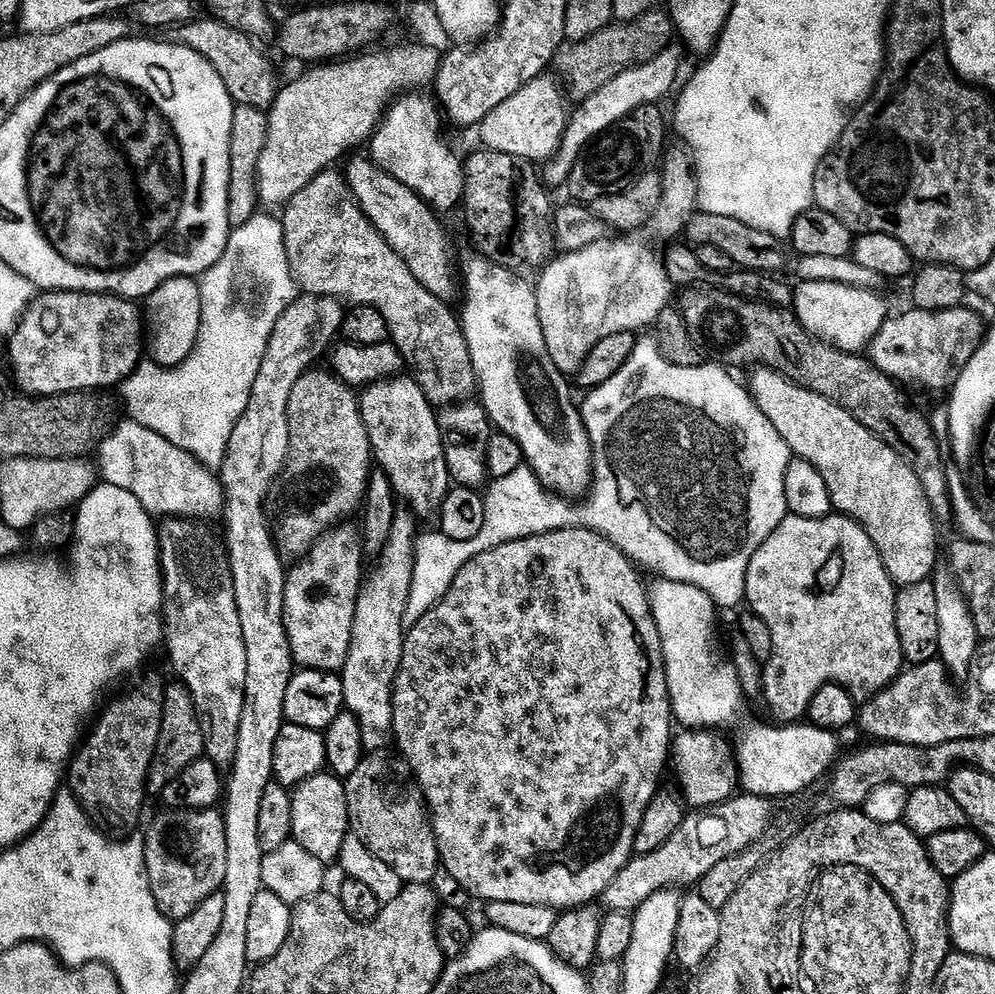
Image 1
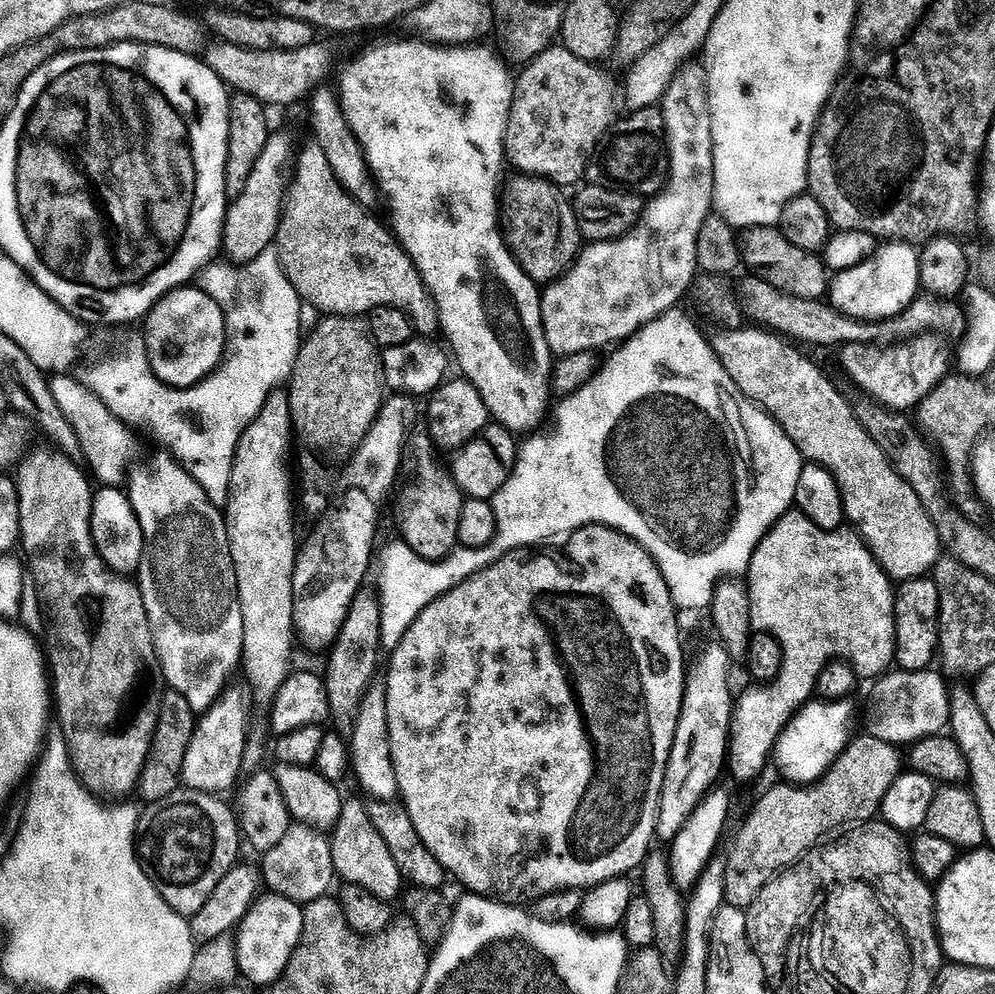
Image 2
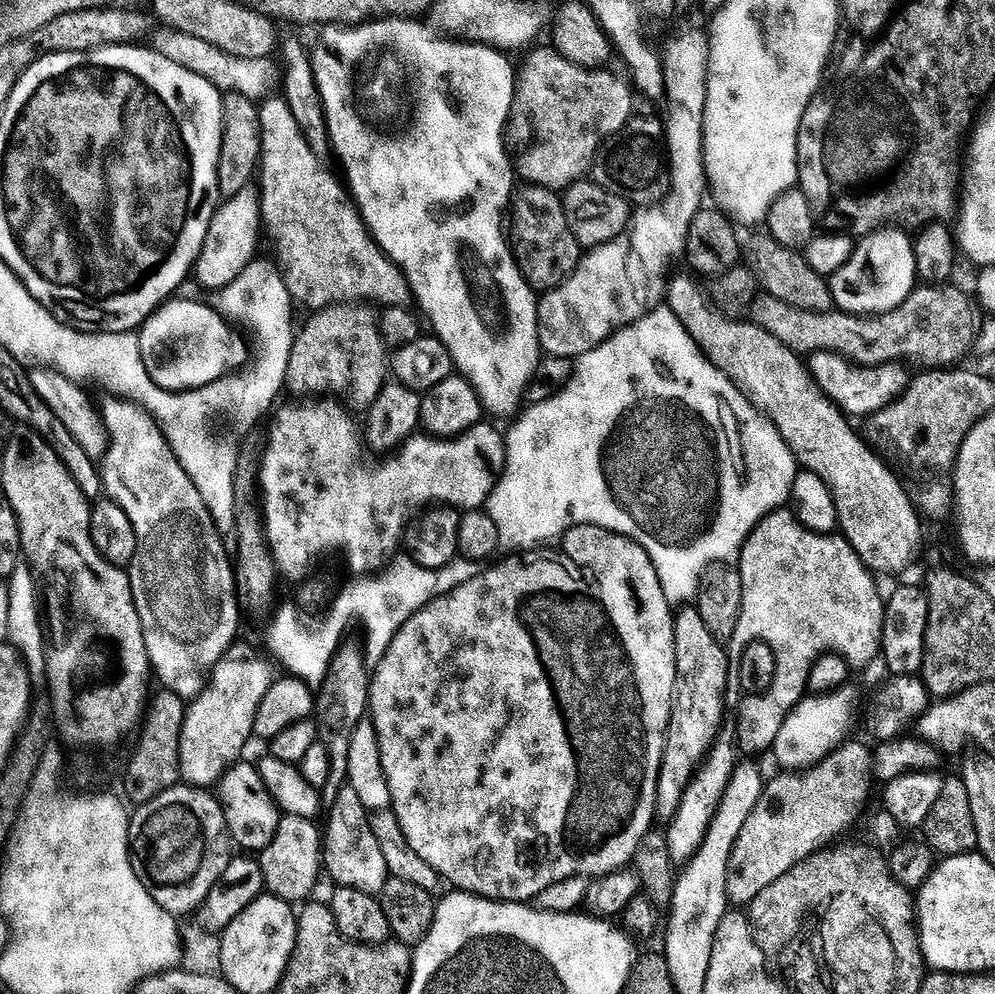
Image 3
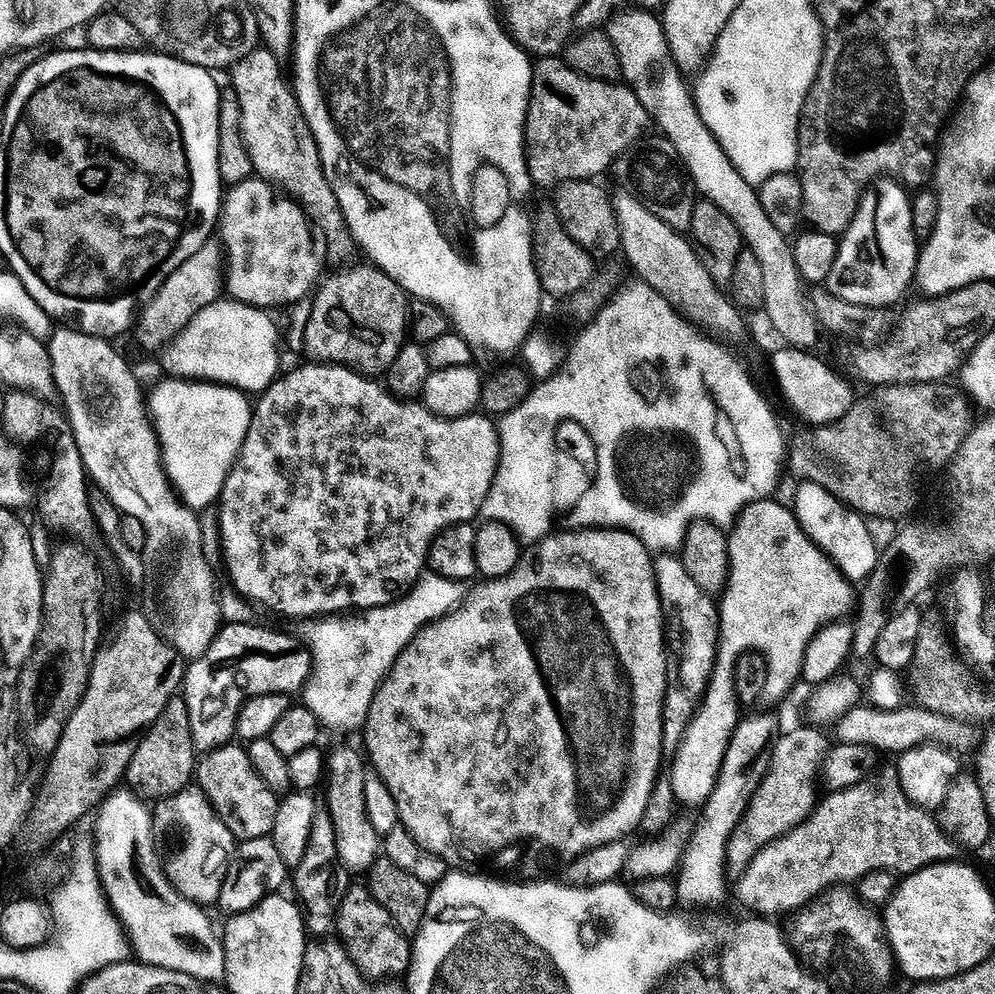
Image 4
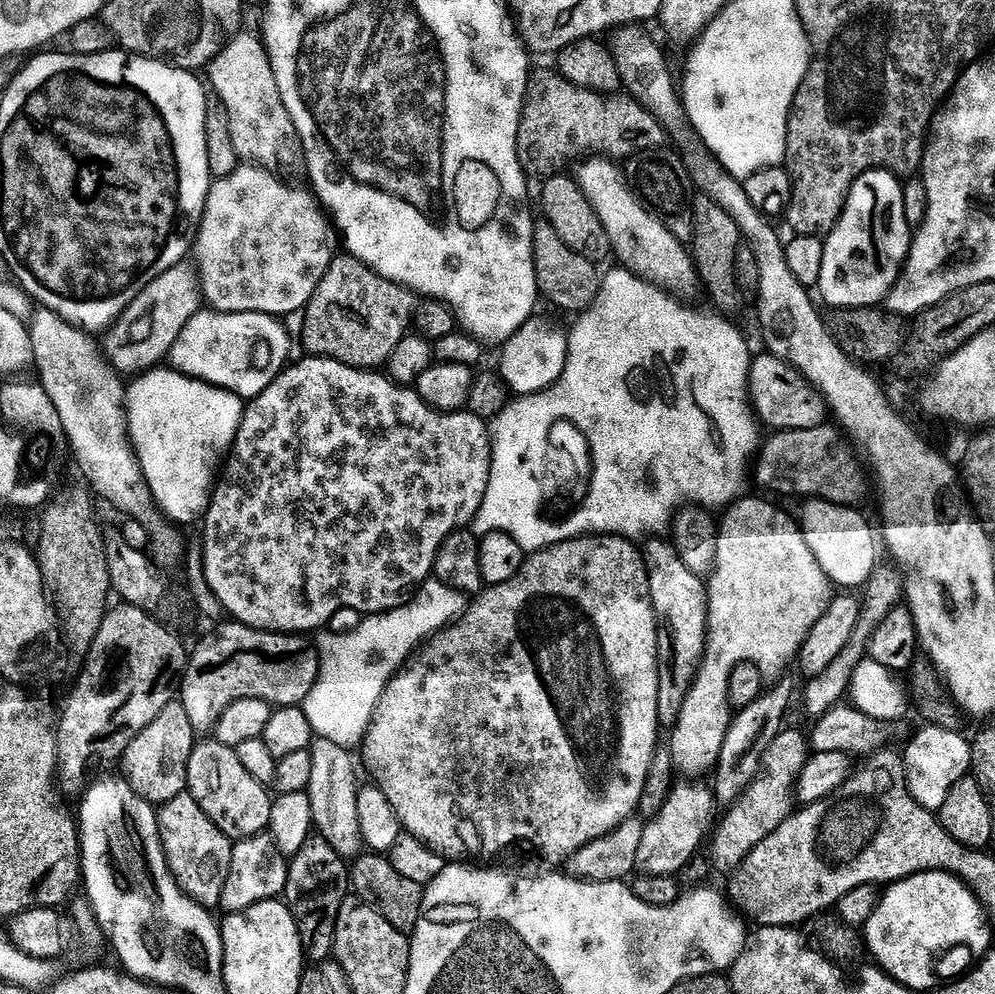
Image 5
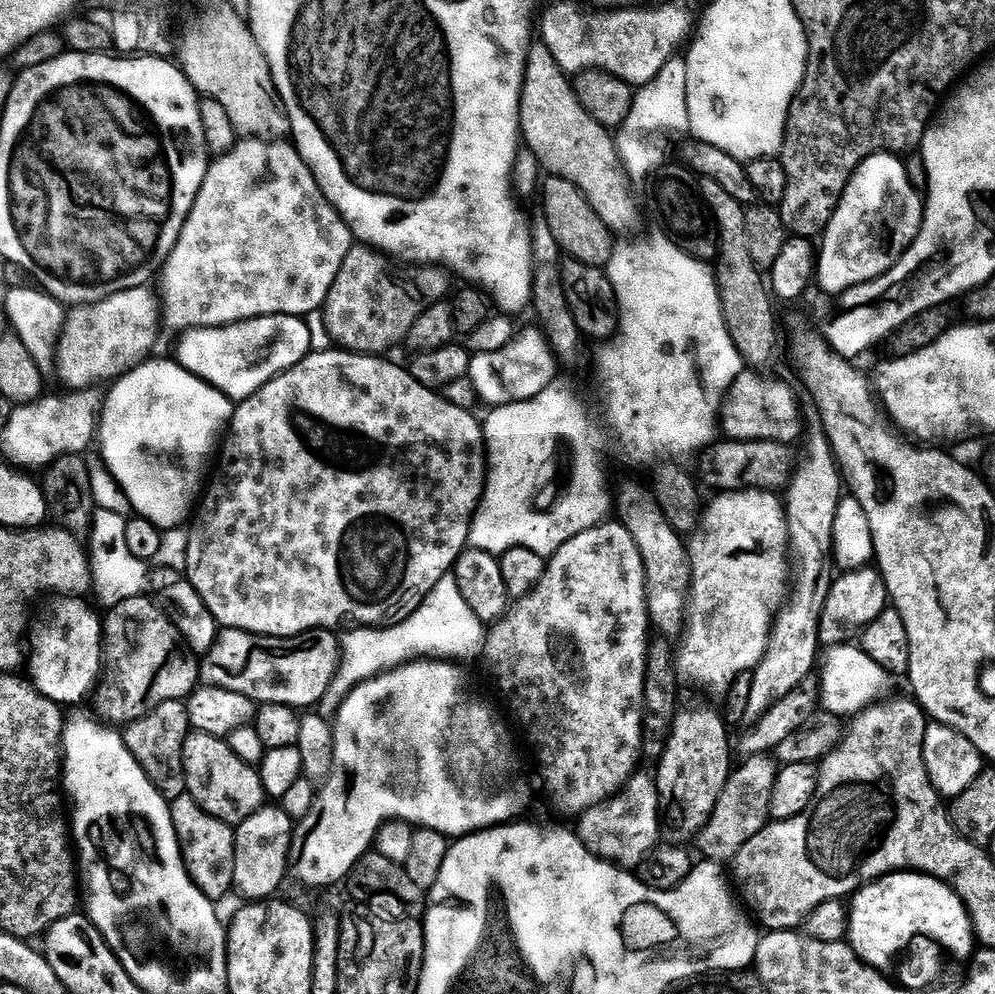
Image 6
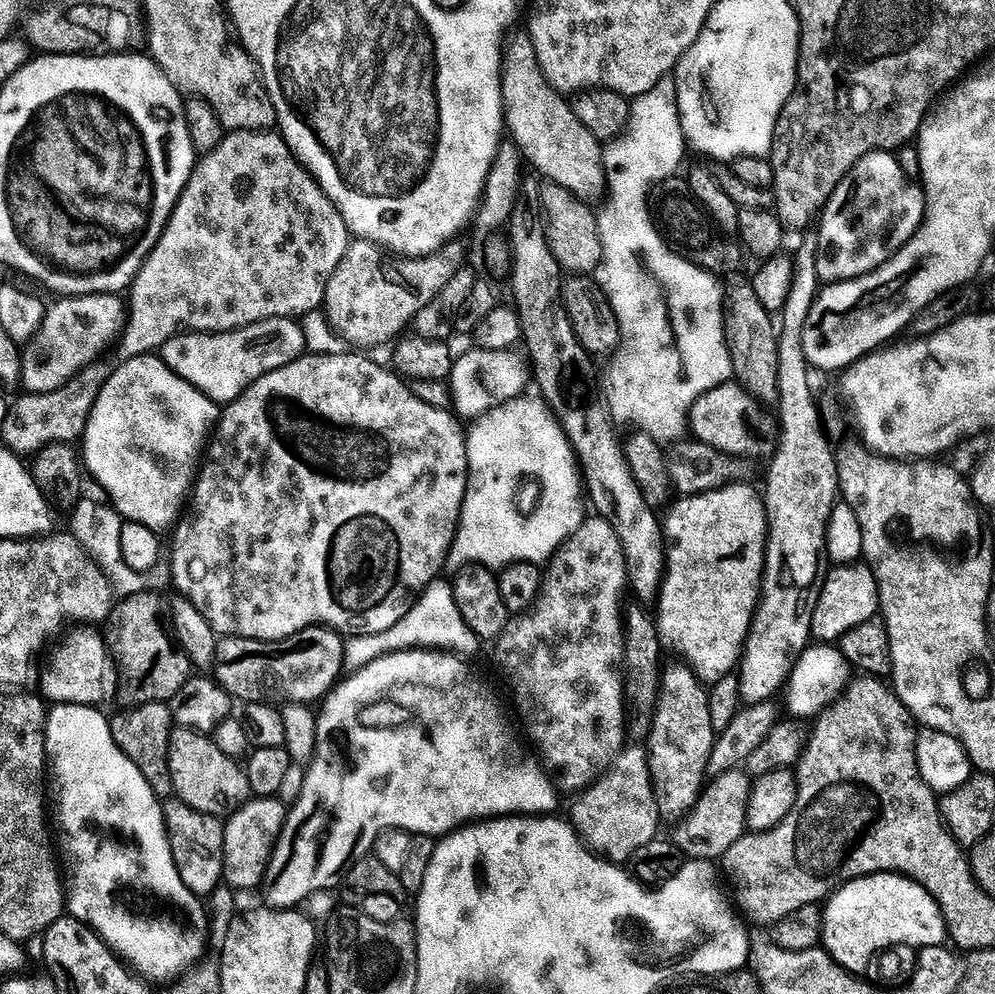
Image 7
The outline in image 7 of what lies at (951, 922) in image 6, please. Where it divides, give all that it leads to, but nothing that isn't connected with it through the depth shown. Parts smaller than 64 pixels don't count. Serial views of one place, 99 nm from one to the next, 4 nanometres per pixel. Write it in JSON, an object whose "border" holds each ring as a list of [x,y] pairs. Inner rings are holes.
{"border":[[[879,872],[876,876],[863,876],[862,878],[852,881],[850,884],[845,884],[844,887],[838,888],[832,893],[827,903],[823,905],[822,911],[824,913],[824,930],[822,933],[823,947],[827,949],[829,955],[831,955],[841,967],[856,977],[864,978],[869,975],[868,952],[871,952],[872,954],[872,948],[884,948],[884,944],[896,944],[896,940],[908,940],[908,944],[920,944],[923,948],[926,948],[943,945],[946,940],[946,925],[944,922],[944,916],[940,912],[938,902],[923,886],[921,886],[921,884],[909,880],[907,876],[901,876],[895,872]]]}

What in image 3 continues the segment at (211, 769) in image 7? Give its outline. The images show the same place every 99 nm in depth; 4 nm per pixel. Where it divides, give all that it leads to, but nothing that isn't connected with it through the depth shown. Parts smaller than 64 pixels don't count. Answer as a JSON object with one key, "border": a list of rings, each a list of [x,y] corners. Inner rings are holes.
{"border":[[[237,762],[225,770],[218,785],[218,799],[233,845],[245,853],[260,854],[270,846],[270,842],[274,842],[282,813],[274,802],[259,767],[255,763],[244,763]]]}

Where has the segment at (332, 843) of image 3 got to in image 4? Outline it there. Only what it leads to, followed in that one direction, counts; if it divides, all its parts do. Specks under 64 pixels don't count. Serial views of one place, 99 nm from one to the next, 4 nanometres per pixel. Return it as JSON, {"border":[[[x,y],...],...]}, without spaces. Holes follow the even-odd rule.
{"border":[[[344,748],[330,758],[326,772],[328,784],[329,813],[332,815],[334,834],[337,836],[337,856],[339,867],[348,872],[371,872],[377,860],[382,856],[382,836],[376,832],[376,827],[370,822],[366,810],[366,790],[364,778],[366,770],[362,768],[363,757],[352,748]]]}

